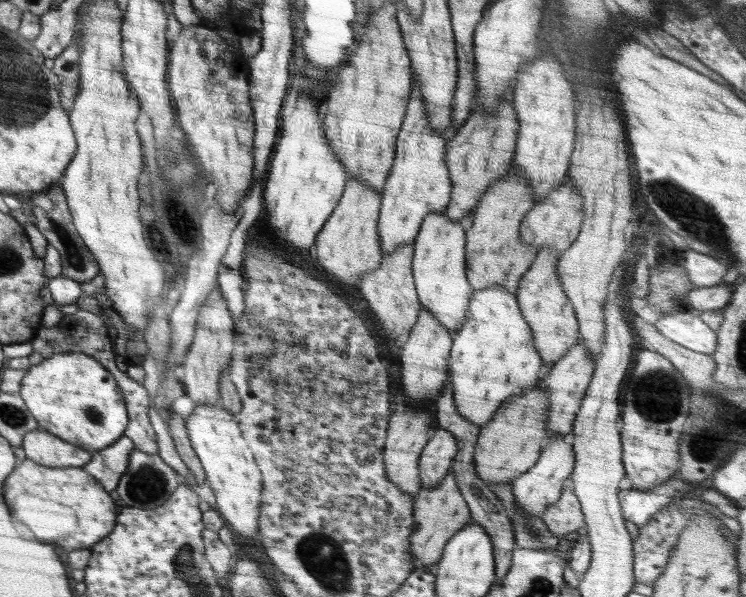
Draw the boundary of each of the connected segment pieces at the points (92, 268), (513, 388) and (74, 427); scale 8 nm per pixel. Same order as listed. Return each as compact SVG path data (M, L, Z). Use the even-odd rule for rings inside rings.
M54 183L48 190L39 194L45 194L50 198L52 209L47 211L40 207L36 207L36 205L32 205L31 212L34 213L38 219L37 225L45 236L47 244L52 244L60 253L61 274L68 278L72 278L72 280L80 281L81 283L89 282L99 274L100 266L98 266L96 259L92 256L92 253L90 253L88 247L84 244L82 237L80 237L78 231L74 228L73 219L69 212L63 188L58 183Z
M500 285L473 290L464 325L453 337L448 376L452 381L454 403L464 419L480 426L491 421L498 407L504 404L506 399L512 400L514 395L520 395L538 384L542 359L536 351L532 329L524 320L516 298L516 295L512 295L508 289Z
M80 352L54 354L26 371L19 393L41 429L89 453L115 443L128 426L124 395L116 379L100 364Z

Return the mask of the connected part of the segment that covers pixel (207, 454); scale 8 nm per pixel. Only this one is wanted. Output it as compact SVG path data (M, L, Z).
M219 404L196 405L184 419L188 438L195 450L206 478L216 497L216 508L225 524L239 538L250 538L258 534L260 501L262 501L262 474L254 455L242 436L237 417Z

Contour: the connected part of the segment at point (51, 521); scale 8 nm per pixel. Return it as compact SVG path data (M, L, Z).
M26 457L20 466L16 466L12 474L4 480L4 500L10 512L34 532L36 540L58 544L64 550L88 548L100 542L104 536L108 536L116 524L116 506L109 492L81 467L45 467Z

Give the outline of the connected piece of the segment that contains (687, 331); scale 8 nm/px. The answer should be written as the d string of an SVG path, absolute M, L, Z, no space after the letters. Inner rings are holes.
M670 312L654 323L662 336L697 353L712 355L718 344L714 332L700 317L688 312Z

